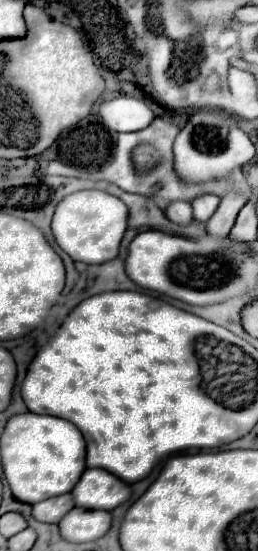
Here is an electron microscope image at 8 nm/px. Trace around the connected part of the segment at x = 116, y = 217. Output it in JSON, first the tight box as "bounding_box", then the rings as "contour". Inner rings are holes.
{"bounding_box":[51,189,127,263],"contour":[[[97,189],[77,191],[77,193],[67,195],[57,205],[51,229],[53,229],[57,245],[73,261],[105,263],[105,261],[115,259],[119,253],[119,243],[127,229],[127,207],[121,199],[117,199],[105,191],[97,191]],[[81,255],[87,255],[87,257],[81,259]]]}

